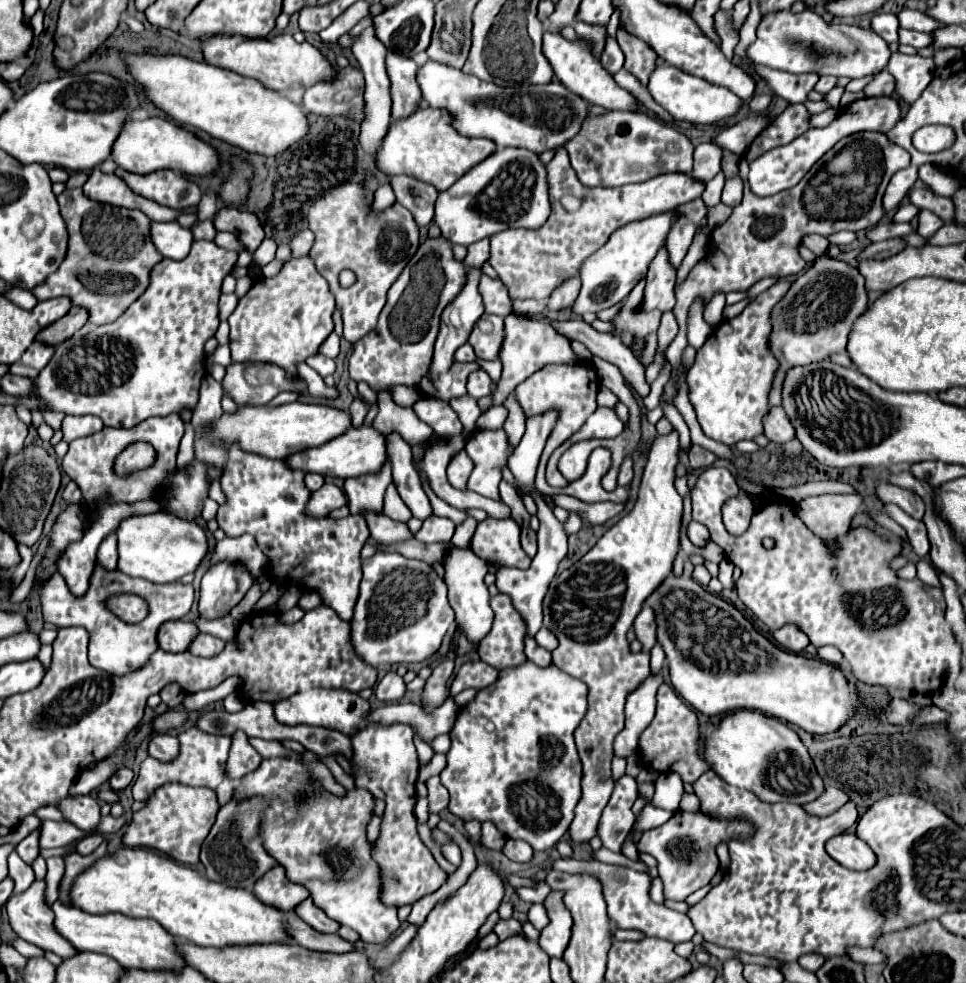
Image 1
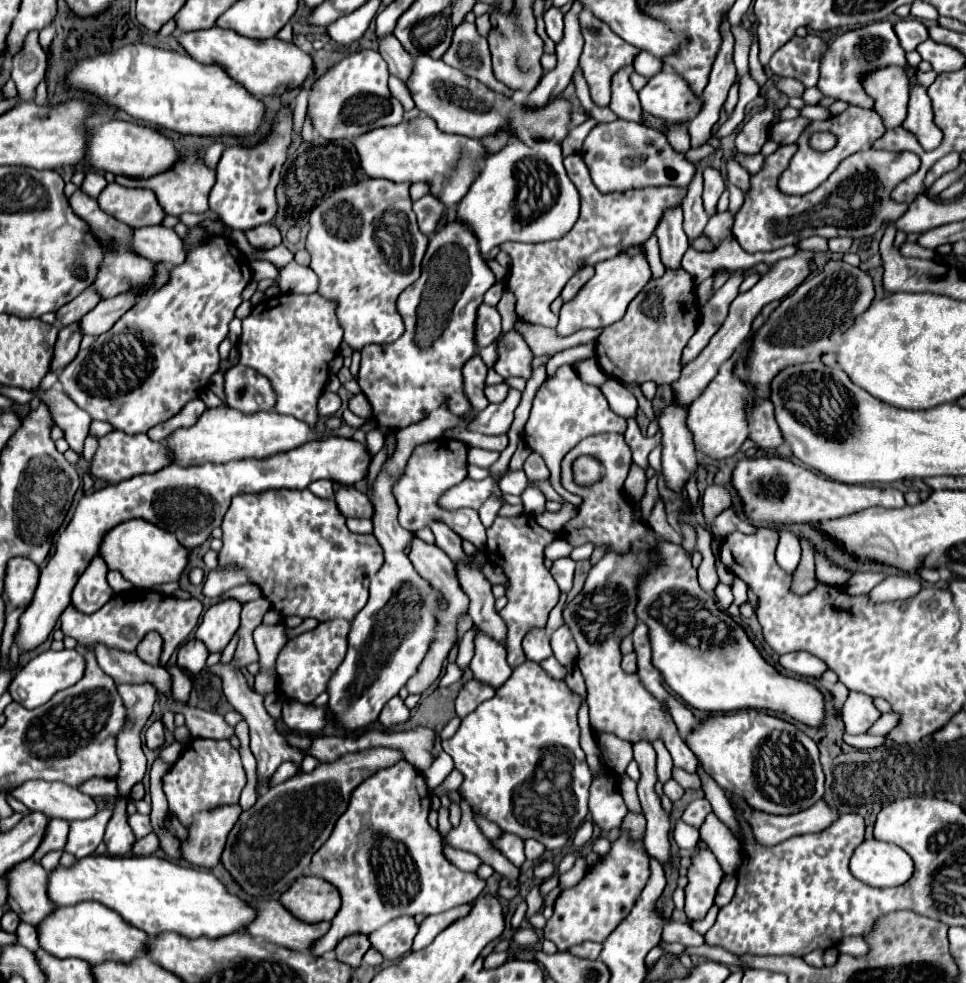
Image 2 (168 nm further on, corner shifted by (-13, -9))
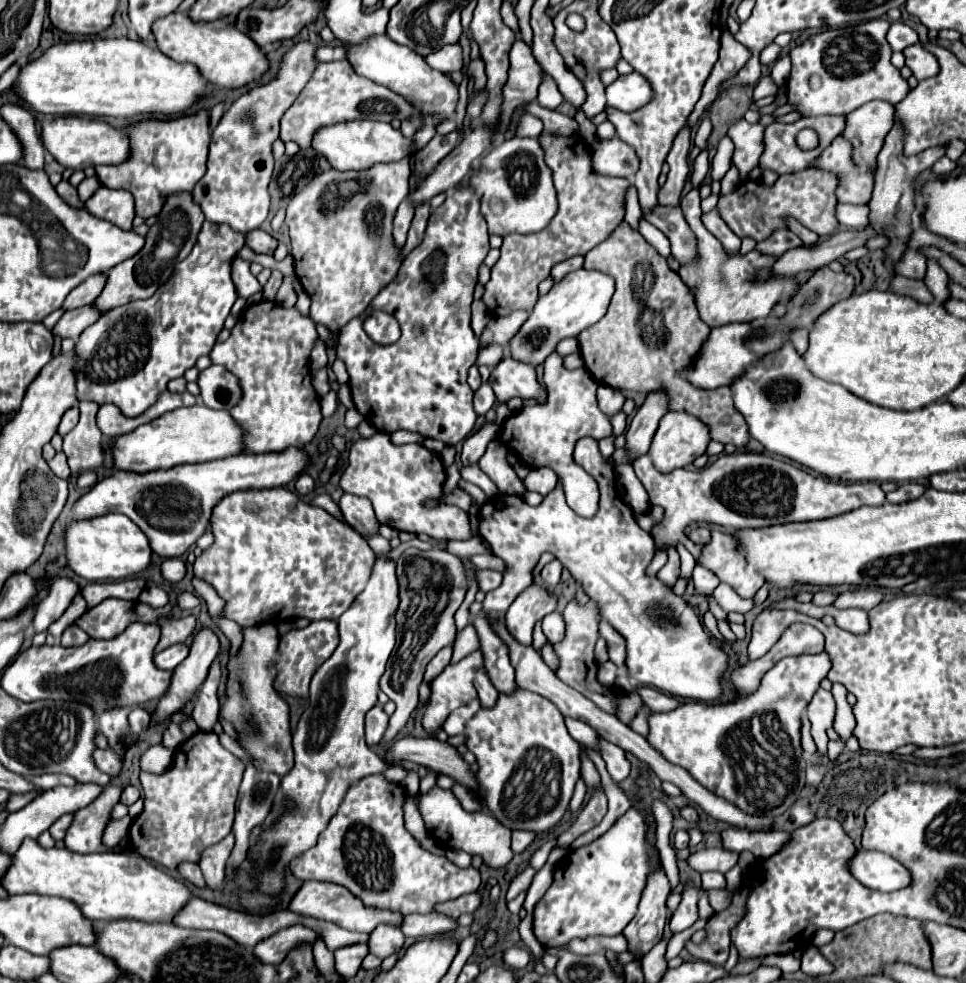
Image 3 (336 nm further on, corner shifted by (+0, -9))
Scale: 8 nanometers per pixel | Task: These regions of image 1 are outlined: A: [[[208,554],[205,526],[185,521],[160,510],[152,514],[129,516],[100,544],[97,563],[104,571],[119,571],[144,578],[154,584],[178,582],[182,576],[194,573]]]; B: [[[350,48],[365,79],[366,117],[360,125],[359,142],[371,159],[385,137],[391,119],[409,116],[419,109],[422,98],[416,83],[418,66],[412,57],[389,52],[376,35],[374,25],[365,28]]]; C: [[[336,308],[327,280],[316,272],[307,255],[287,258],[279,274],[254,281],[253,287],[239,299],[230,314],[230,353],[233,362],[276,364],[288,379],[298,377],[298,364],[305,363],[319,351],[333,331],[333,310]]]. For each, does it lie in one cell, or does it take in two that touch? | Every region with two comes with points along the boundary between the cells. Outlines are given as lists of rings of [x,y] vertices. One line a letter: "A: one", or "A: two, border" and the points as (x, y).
A: two, border (114, 532), (115, 551), (117, 554), (115, 563), (117, 568)
B: two, border (387, 50), (383, 58), (383, 67), (390, 84), (390, 116), (392, 118)
C: one

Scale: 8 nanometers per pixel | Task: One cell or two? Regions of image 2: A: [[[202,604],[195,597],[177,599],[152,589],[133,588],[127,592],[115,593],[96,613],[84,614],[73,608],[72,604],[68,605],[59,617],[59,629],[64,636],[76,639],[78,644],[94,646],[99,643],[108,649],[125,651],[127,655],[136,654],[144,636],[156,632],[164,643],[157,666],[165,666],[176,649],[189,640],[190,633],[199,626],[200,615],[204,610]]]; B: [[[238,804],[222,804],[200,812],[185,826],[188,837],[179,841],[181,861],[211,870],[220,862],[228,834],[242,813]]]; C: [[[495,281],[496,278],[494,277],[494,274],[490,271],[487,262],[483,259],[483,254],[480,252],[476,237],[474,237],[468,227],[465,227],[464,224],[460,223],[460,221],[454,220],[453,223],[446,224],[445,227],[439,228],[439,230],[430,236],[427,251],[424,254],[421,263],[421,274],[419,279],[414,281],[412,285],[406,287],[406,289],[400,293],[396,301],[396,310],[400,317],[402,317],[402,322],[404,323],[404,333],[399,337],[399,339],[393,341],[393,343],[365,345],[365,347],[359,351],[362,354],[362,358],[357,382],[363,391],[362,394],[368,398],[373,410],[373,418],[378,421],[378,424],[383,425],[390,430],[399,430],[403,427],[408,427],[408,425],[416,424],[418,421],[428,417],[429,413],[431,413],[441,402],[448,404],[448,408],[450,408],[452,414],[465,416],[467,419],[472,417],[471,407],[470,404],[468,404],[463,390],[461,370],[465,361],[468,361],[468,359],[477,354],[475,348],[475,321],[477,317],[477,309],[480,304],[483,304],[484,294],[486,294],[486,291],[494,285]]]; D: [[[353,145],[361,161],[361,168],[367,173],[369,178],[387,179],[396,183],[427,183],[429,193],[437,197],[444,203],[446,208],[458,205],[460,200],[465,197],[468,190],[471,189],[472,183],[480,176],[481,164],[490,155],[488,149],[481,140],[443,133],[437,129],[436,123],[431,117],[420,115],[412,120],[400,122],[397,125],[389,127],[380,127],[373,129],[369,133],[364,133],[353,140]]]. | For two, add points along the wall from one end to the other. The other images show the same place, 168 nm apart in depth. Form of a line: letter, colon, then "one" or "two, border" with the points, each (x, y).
A: one
B: one
C: one
D: one

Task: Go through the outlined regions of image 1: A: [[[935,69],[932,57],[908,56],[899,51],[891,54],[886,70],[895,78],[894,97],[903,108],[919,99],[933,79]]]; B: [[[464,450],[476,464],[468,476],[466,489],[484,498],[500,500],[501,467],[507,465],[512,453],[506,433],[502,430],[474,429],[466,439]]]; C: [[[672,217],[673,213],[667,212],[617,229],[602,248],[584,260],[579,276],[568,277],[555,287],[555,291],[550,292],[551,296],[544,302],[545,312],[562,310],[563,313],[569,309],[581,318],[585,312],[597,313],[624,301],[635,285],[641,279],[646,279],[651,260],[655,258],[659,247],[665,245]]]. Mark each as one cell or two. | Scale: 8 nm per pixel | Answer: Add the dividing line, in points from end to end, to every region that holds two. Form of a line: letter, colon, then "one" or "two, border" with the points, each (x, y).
A: one
B: one
C: two, border (579, 276), (579, 291), (569, 309)

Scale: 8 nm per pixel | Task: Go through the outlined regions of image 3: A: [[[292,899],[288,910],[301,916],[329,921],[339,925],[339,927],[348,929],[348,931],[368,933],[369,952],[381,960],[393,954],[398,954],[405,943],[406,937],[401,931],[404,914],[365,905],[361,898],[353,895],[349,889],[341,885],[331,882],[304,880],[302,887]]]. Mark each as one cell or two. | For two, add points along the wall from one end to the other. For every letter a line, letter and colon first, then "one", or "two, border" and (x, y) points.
A: two, border (400, 928), (392, 924), (382, 923), (369, 934)

